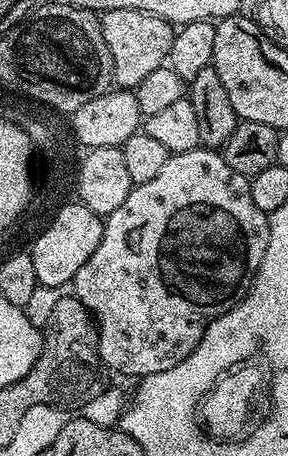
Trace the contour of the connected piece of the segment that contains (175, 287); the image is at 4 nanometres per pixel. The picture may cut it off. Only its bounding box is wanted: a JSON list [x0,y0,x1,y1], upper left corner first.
[74,146,268,378]

